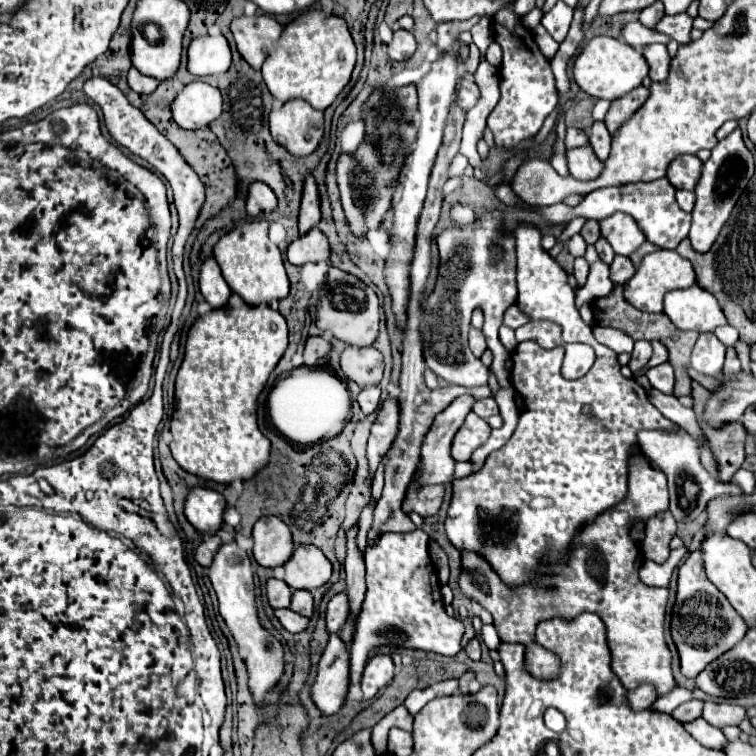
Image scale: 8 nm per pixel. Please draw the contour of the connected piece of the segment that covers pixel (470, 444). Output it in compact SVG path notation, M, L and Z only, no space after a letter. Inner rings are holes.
M468 414L466 422L456 432L456 438L452 442L452 456L454 460L468 460L472 452L482 446L490 438L490 426L486 420L482 420L476 414Z

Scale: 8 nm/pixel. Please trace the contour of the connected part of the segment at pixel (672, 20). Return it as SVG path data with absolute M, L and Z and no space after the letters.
M682 12L682 14L674 14L674 16L664 16L658 24L656 24L658 32L668 34L672 40L676 40L678 44L686 44L690 42L690 30L692 30L692 18Z

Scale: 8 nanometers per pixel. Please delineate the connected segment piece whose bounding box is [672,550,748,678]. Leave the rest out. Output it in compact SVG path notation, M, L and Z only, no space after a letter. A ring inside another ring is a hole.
M702 550L690 552L678 572L678 596L672 610L672 638L680 652L682 674L696 678L712 660L734 648L744 638L746 630L744 620L734 612L726 596L722 596L722 592L706 578Z

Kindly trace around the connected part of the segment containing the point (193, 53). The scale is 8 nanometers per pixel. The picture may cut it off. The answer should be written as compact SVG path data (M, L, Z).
M222 34L194 38L188 46L188 70L194 76L218 76L224 74L230 64L230 44Z

